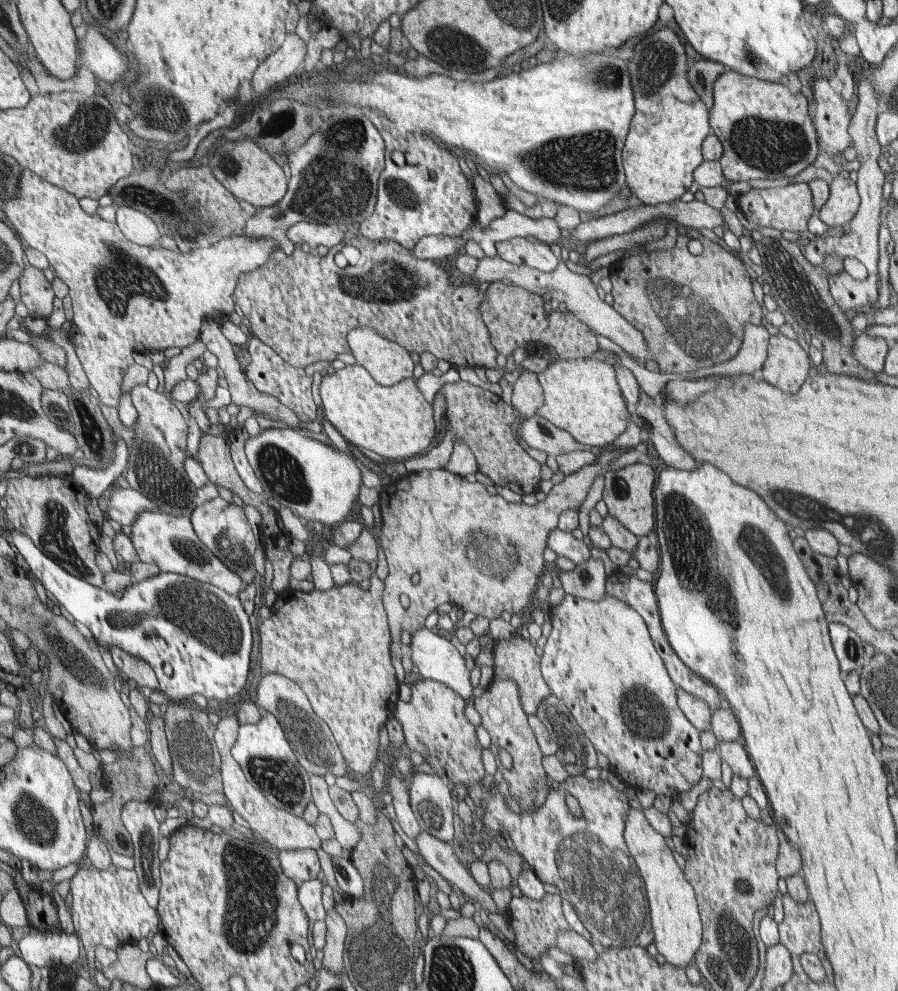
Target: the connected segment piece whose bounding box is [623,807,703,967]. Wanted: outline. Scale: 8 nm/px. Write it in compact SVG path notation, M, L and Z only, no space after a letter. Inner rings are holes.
M633 807L630 809L623 837L626 838L627 848L631 849L636 864L639 864L640 872L643 873L644 887L648 889L652 928L655 931L654 943L658 955L666 958L666 963L670 963L673 967L686 967L688 964L693 964L692 958L703 943L702 911L699 908L695 888L688 884L664 836L652 828L643 811Z

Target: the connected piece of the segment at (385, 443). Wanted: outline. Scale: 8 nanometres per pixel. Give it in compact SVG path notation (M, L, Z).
M362 365L346 366L342 370L323 374L320 383L322 408L327 418L356 447L367 448L399 461L416 457L430 446L434 436L434 414L414 380L402 380L393 386L383 386Z

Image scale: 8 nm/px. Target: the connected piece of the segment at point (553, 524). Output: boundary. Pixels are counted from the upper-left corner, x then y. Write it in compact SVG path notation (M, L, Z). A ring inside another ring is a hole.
M630 448L599 449L600 460L565 476L547 495L540 496L536 505L512 503L512 500L505 500L496 492L488 492L485 480L472 482L445 469L425 469L383 487L379 502L383 514L380 539L389 568L385 579L384 605L391 623L392 640L395 640L391 644L392 660L401 682L405 673L400 636L404 632L411 635L418 632L424 627L424 618L437 611L438 606L448 602L465 612L490 620L501 617L504 611L522 615L536 607L542 576L550 571L548 556L544 556L544 552L548 552L548 535L559 526L559 516L569 508L579 510L596 477L608 473L612 460L620 458L628 450Z

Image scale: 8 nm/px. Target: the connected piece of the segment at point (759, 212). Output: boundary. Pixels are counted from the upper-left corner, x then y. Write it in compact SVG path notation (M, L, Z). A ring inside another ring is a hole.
M806 182L792 183L785 187L753 188L736 197L738 210L744 213L748 220L760 226L776 228L776 230L790 230L804 232L807 230L808 219L815 212L813 194Z

